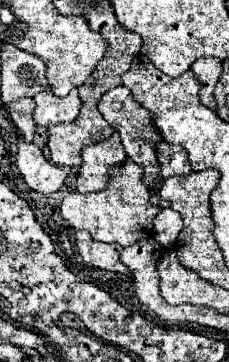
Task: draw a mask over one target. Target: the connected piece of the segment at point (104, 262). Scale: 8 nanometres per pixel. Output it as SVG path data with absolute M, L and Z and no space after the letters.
M75 231L77 249L85 261L85 265L107 269L113 273L125 273L127 267L120 261L121 245L109 245L109 243L97 243L89 237L87 231Z

